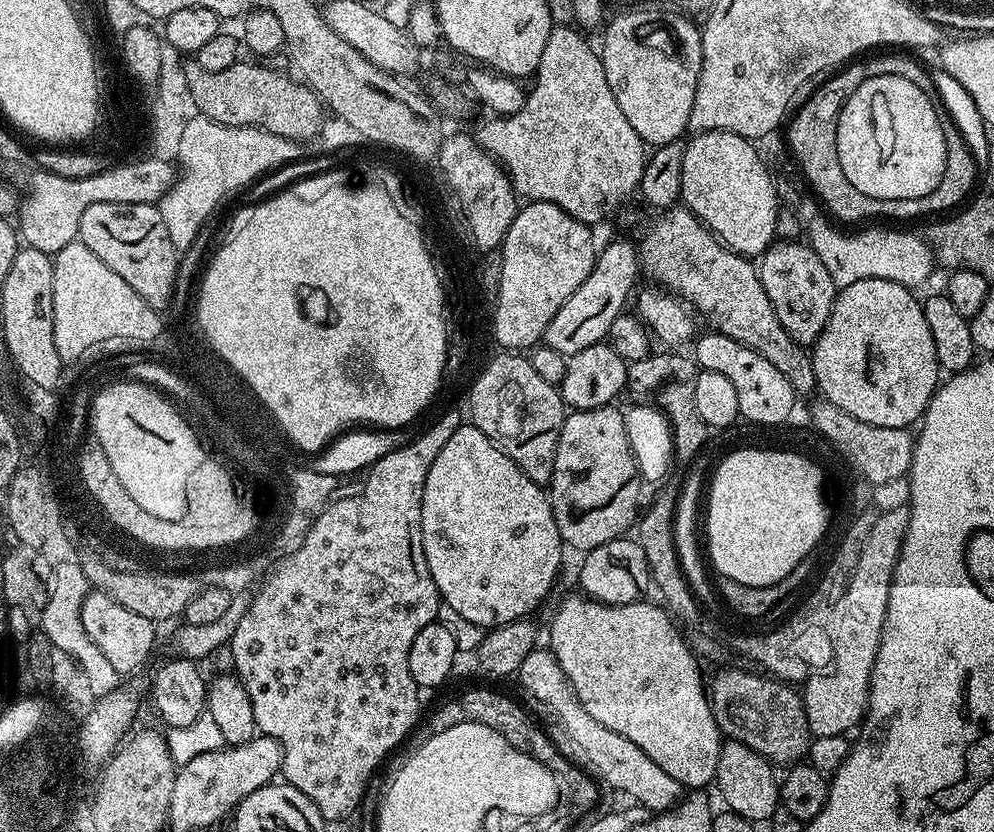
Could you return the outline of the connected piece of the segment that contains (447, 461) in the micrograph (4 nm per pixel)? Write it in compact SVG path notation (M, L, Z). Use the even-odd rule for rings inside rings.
M470 422L461 423L457 432L450 434L450 442L442 446L438 458L434 458L434 466L430 466L430 474L426 474L426 486L422 494L422 542L426 562L430 566L430 574L434 578L436 589L440 592L441 601L447 607L449 604L462 619L477 624L482 628L481 630L491 630L515 620L525 619L529 615L528 608L538 607L547 598L548 591L551 590L552 583L555 582L556 575L560 572L560 555L566 552L565 545L560 538L558 522L554 518L549 493L541 485L530 482L530 478L522 474L520 467L493 440L486 438L482 430L478 430Z

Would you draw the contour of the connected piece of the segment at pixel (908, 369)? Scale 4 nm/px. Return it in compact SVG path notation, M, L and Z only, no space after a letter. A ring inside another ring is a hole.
M862 278L862 282L850 282L850 286L837 291L830 318L816 343L811 345L810 355L819 395L834 402L838 410L846 410L850 418L858 418L858 422L887 428L915 425L928 409L941 383L942 369L938 354L934 354L930 326L926 326L924 305L912 296L915 296L913 289L886 278Z

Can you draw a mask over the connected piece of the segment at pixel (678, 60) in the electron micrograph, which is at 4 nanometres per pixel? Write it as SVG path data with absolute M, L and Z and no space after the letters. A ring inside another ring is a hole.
M628 10L611 20L612 17L603 29L602 59L606 82L610 82L614 99L618 101L622 114L626 114L626 122L634 126L638 138L642 138L645 145L677 143L680 135L689 131L690 110L694 106L694 94L698 90L698 78L704 61L702 32L697 21L669 10L658 13Z

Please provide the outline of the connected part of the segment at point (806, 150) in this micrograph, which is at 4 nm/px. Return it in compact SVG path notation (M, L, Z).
M876 56L869 64L856 63L860 62L852 62L833 71L824 83L818 85L810 94L810 98L806 98L805 104L797 107L791 113L786 124L788 148L792 151L793 158L800 163L800 168L804 171L809 186L816 191L817 198L828 207L829 214L827 213L827 215L829 217L837 216L840 220L868 220L864 222L875 221L872 220L875 216L885 216L888 219L885 221L900 222L896 220L912 220L915 216L928 216L931 212L944 212L947 208L954 207L955 204L963 205L973 195L971 192L972 187L976 184L978 167L971 154L970 146L966 144L966 138L959 132L958 126L954 124L954 119L947 113L946 106L941 103L936 104L936 113L938 114L938 126L942 126L942 134L946 138L946 170L942 174L942 182L938 182L938 186L933 192L922 198L893 202L870 198L866 194L862 194L862 190L854 190L854 186L850 186L850 178L846 178L846 174L842 174L842 162L838 162L838 138L836 137L838 118L842 114L842 106L846 106L850 94L854 94L854 90L858 90L858 86L862 86L862 82L866 82L870 78L893 74L906 77L923 92L935 93L934 82L929 73L925 70L923 72L914 61L907 60L904 56Z

